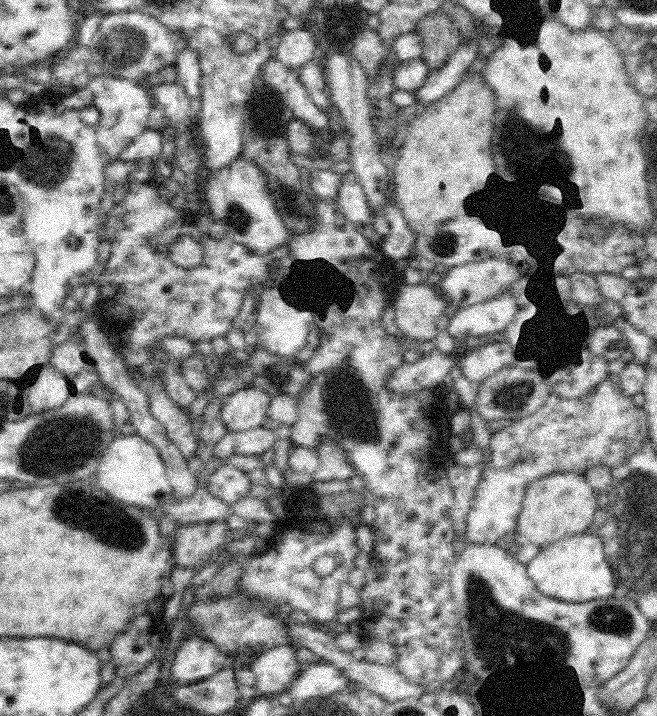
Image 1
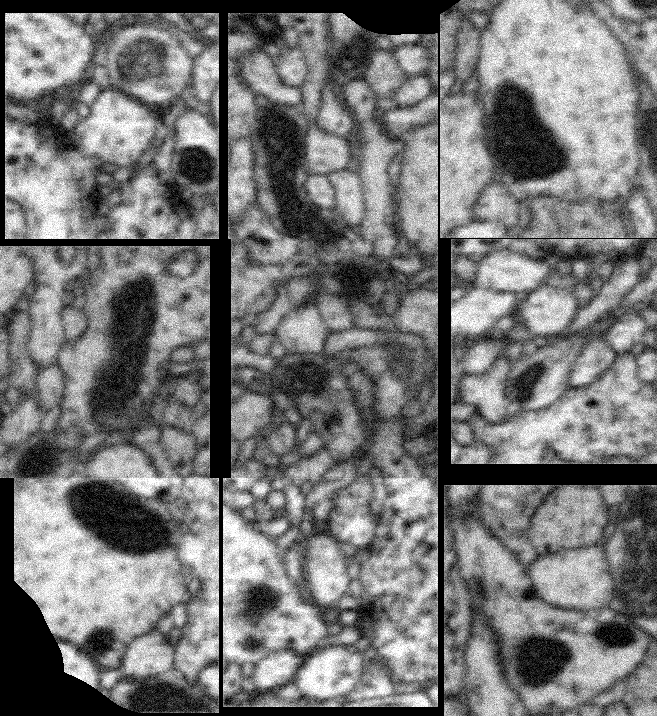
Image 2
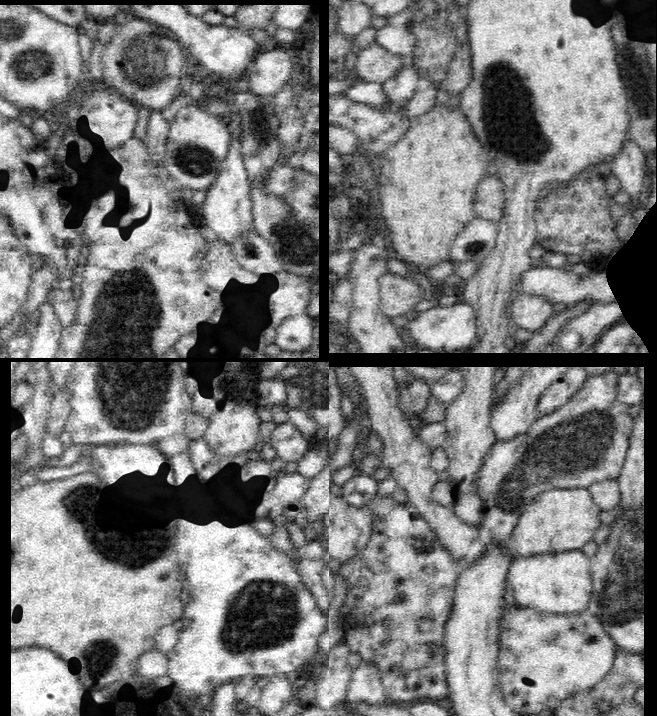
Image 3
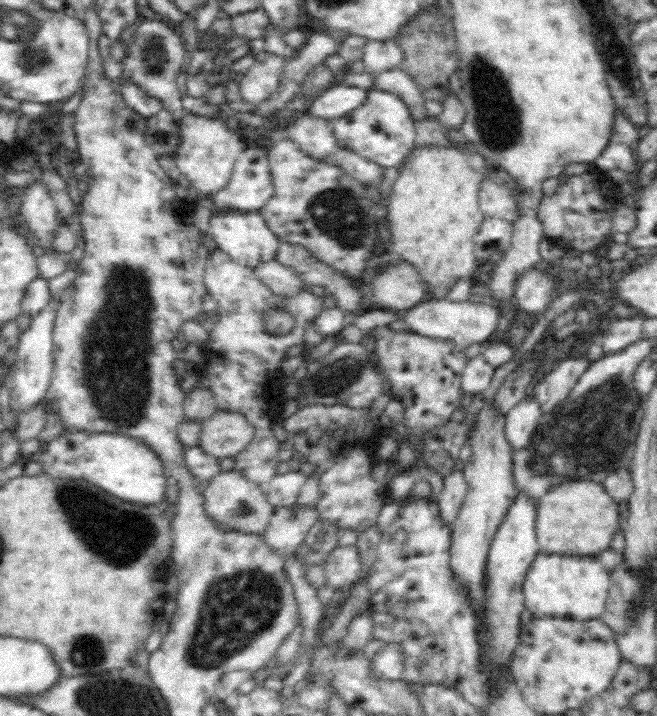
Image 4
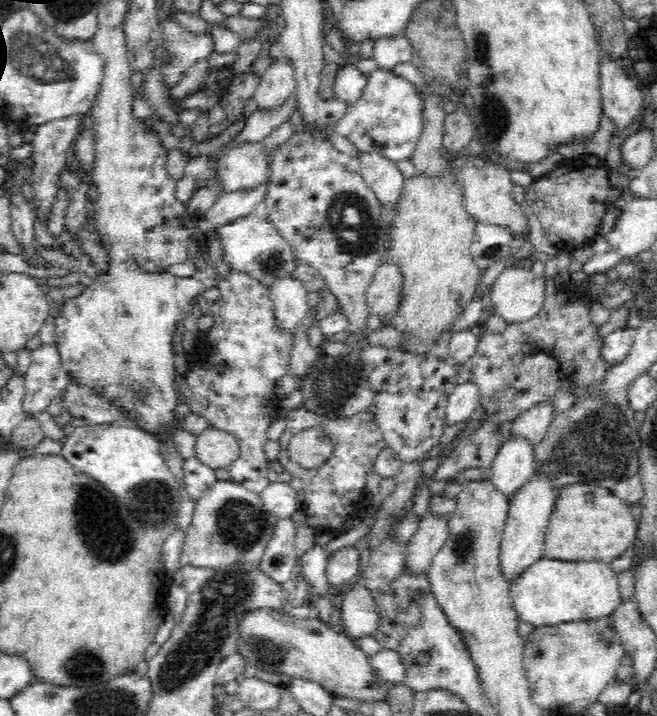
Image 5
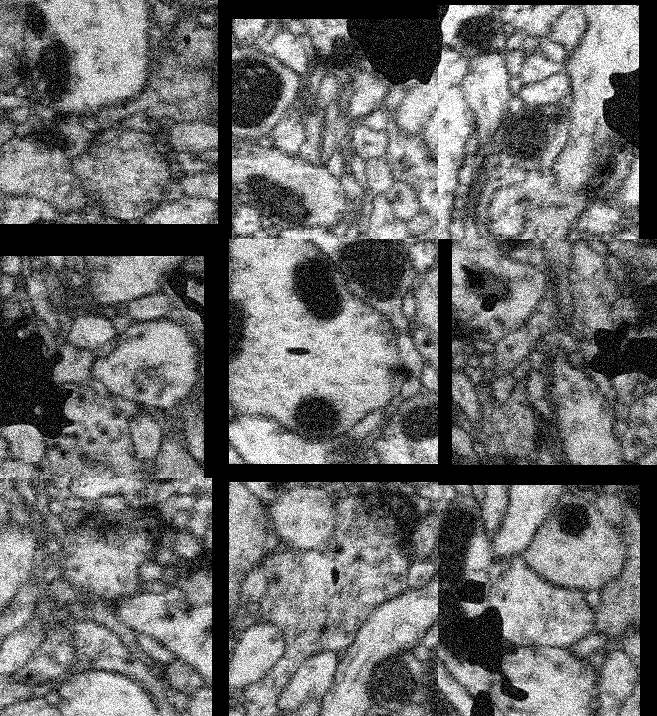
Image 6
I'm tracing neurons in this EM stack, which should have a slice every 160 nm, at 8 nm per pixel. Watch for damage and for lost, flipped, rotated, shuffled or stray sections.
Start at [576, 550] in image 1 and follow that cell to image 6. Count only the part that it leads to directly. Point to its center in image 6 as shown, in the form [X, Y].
[525, 608]

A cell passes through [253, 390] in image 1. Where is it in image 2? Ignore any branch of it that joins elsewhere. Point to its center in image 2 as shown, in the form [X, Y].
[244, 419]

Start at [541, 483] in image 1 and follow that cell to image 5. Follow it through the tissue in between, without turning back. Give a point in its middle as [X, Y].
[590, 523]

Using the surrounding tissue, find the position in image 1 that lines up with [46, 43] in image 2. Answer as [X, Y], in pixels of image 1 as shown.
[42, 31]

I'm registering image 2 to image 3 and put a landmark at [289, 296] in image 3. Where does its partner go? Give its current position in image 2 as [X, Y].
[311, 292]

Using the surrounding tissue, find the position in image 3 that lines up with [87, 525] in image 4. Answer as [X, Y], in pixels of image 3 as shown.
[101, 534]

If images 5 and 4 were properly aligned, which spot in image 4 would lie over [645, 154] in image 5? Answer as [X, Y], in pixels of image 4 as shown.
[649, 157]

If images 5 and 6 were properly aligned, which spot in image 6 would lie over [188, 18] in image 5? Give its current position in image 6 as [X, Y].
[626, 247]

